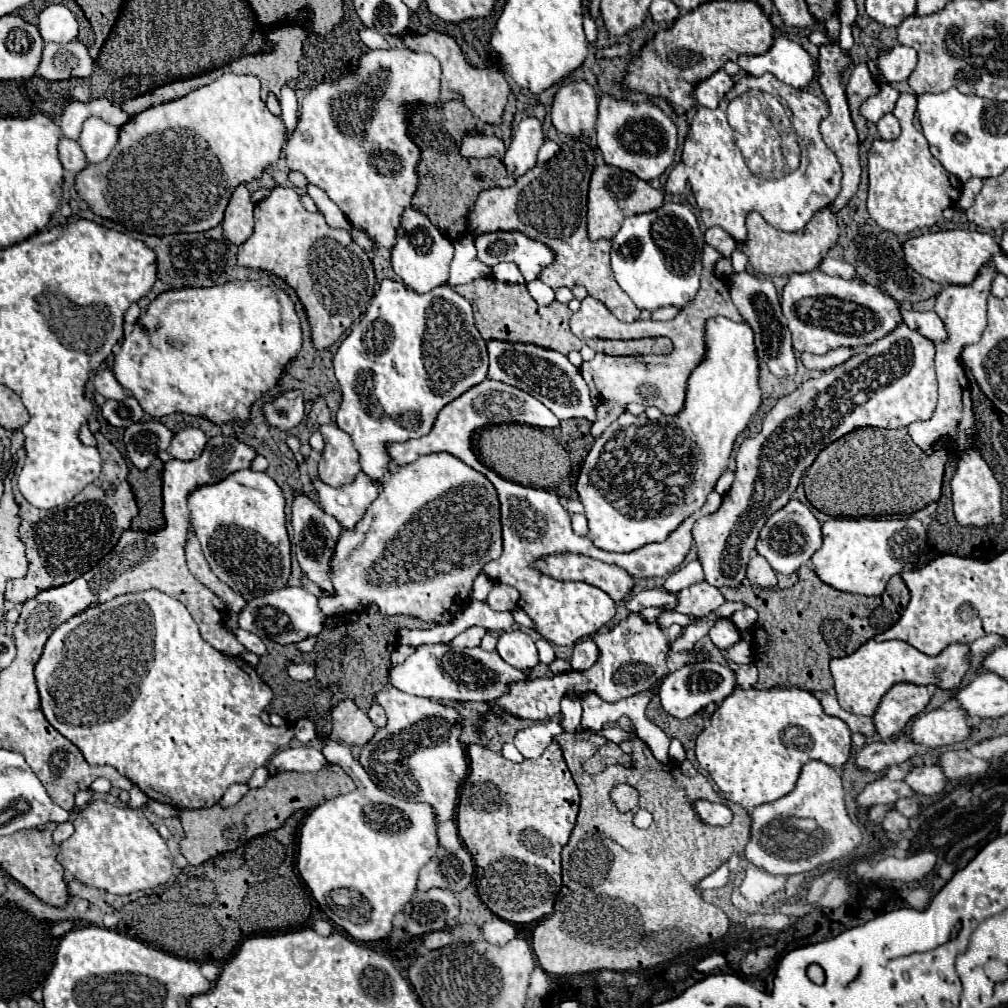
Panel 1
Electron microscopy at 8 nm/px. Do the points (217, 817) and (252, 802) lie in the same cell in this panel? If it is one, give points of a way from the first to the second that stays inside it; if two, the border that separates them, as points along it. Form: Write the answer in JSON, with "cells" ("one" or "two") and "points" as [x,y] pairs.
{"cells":"one","points":[[235,811]]}

